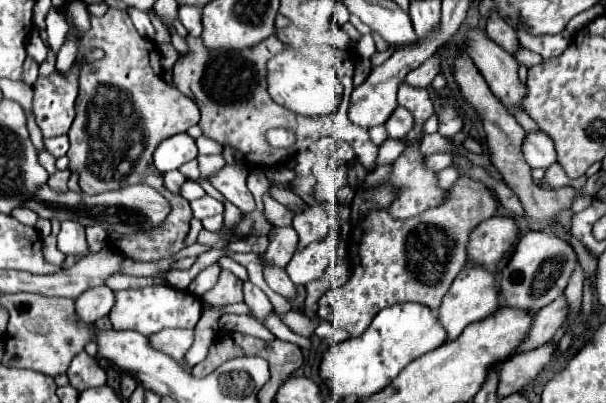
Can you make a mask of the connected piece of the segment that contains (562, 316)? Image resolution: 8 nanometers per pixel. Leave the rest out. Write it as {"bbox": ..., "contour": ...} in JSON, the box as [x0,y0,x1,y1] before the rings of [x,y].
{"bbox":[520,294,568,350],"contour":[[[562,294],[560,298],[556,298],[554,302],[550,302],[540,312],[534,314],[534,324],[520,350],[532,350],[546,344],[554,336],[554,332],[562,328],[566,318],[568,318],[568,302],[566,296]]]}

